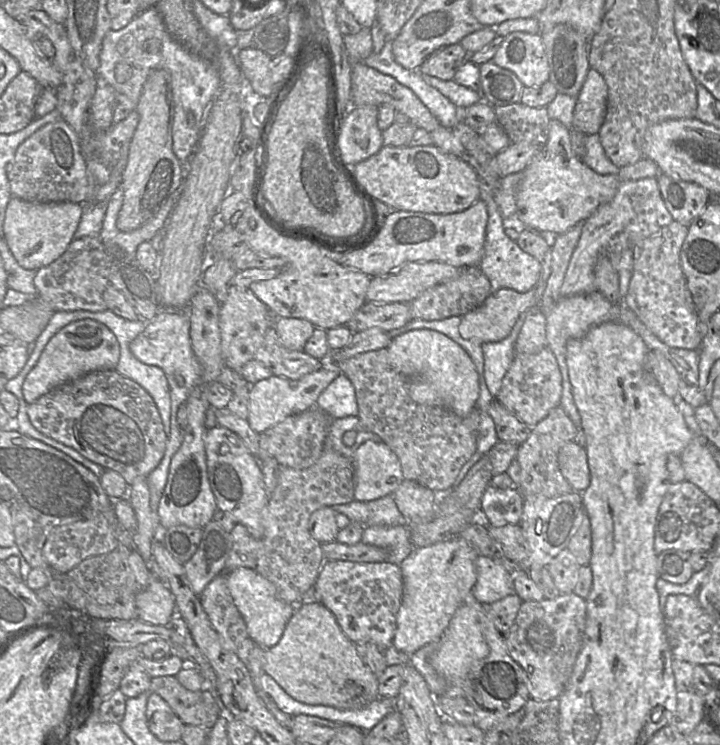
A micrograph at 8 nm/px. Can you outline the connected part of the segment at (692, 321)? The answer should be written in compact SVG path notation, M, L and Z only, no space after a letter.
M673 221L651 237L636 242L633 246L633 273L629 288L622 303L663 343L673 348L698 351L703 336L699 329L699 317L687 286L680 261L680 251L688 235L688 225Z

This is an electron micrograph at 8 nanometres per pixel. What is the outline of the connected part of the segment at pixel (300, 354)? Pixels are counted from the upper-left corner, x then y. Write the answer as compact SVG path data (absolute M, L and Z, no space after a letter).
M270 327L254 355L274 376L299 379L323 368L320 361L303 351L289 350L281 343L274 327Z

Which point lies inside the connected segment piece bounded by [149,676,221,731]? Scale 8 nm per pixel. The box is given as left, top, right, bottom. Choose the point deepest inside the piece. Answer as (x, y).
(201, 708)

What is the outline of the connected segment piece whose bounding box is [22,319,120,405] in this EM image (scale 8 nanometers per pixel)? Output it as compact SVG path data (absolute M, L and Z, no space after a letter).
M91 319L73 322L58 331L43 349L37 363L24 379L23 398L29 405L51 389L89 372L115 370L119 355L119 343L105 325Z

